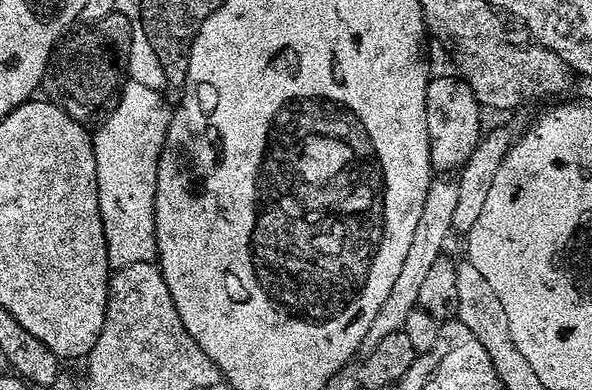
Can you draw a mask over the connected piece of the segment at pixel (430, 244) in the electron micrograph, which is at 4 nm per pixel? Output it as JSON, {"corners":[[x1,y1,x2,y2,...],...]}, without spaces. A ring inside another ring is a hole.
{"corners":[[448,178,433,179,432,184,426,190,426,202,422,202,422,214,418,218,418,226,414,229,414,239,410,242,410,251,406,253,406,258,402,261,402,270,398,274,398,279,390,289,390,294,386,294,386,302,378,306,378,315,374,322,370,322,370,330,366,330,366,338,363,347,365,349,378,346,386,334,394,334,401,331,406,322,406,314,410,314,420,302,418,293,422,290,422,281,427,277,428,271,438,262,438,258,445,251,444,243,448,236,453,235,454,210,458,203,458,186,455,179]]}

